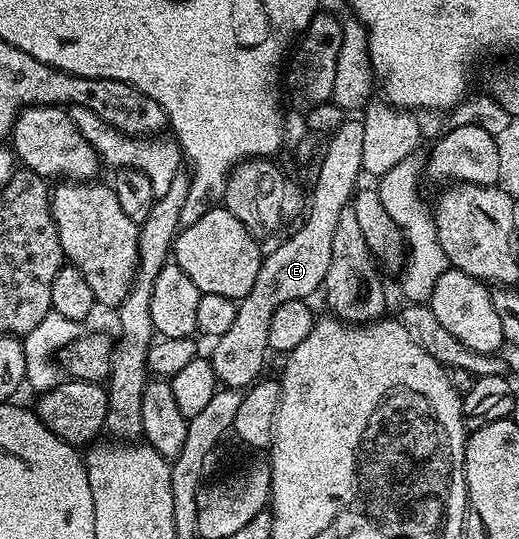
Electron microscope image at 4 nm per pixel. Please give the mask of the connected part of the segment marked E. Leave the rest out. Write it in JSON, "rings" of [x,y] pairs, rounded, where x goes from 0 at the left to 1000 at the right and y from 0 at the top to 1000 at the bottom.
{"rings":[[[686,215],[661,221],[657,234],[634,254],[620,314],[597,349],[601,360],[593,382],[593,401],[586,416],[555,445],[507,477],[501,503],[493,512],[493,525],[472,553],[461,558],[455,592],[447,597],[445,610],[414,629],[403,672],[430,718],[470,724],[491,711],[503,699],[505,692],[501,690],[513,660],[516,662],[520,644],[516,635],[518,599],[534,570],[543,568],[551,558],[595,555],[597,545],[607,540],[613,542],[622,532],[626,512],[636,497],[644,429],[647,429],[655,401],[672,380],[688,351],[686,338],[692,327],[697,327],[699,230],[699,221]]]}

